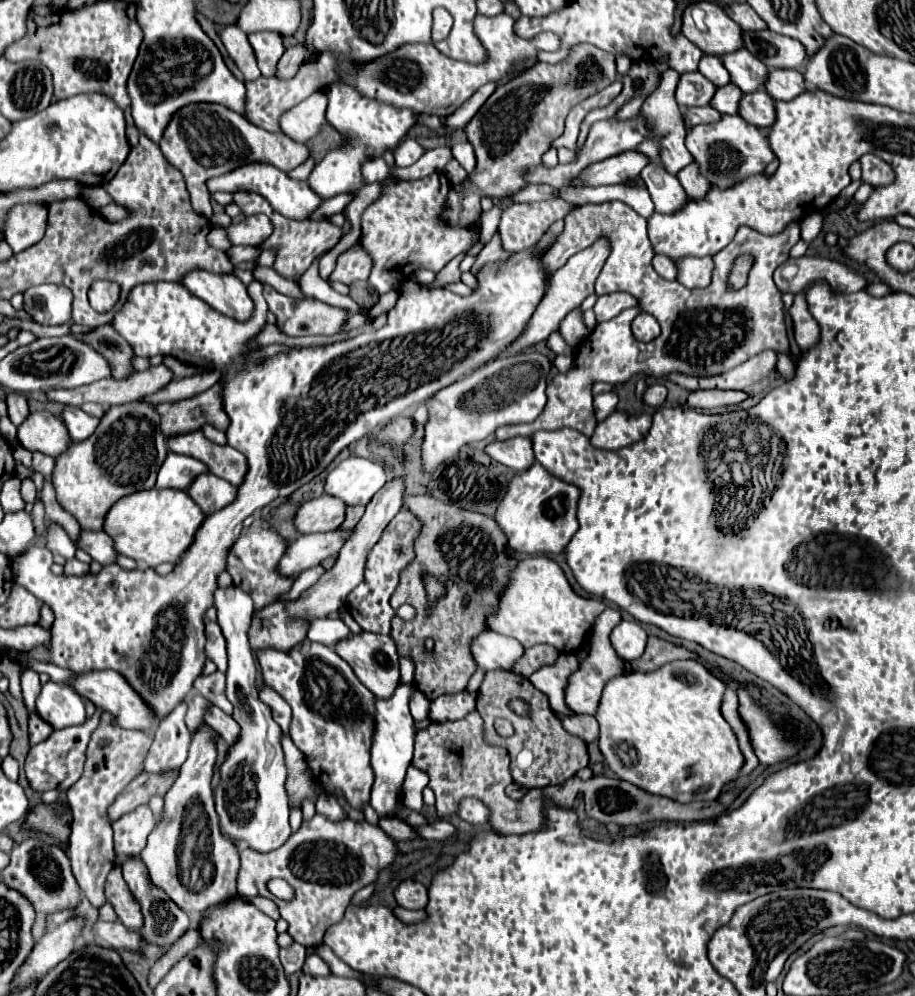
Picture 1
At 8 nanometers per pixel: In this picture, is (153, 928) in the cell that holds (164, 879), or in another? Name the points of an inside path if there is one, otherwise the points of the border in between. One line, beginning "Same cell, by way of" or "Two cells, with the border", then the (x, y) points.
Two cells, with the border (147, 870), (152, 884), (162, 892), (165, 892), (166, 896), (169, 896), (170, 900), (173, 900), (174, 904), (178, 905), (178, 908)

